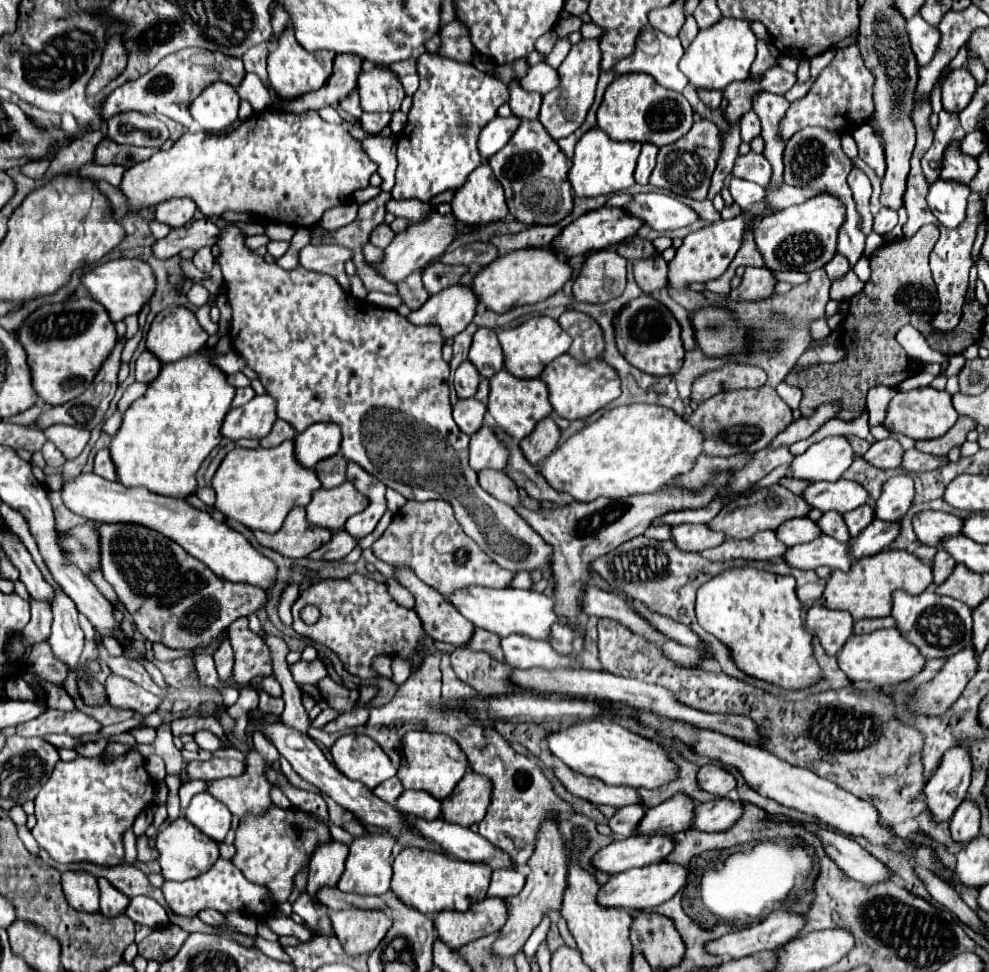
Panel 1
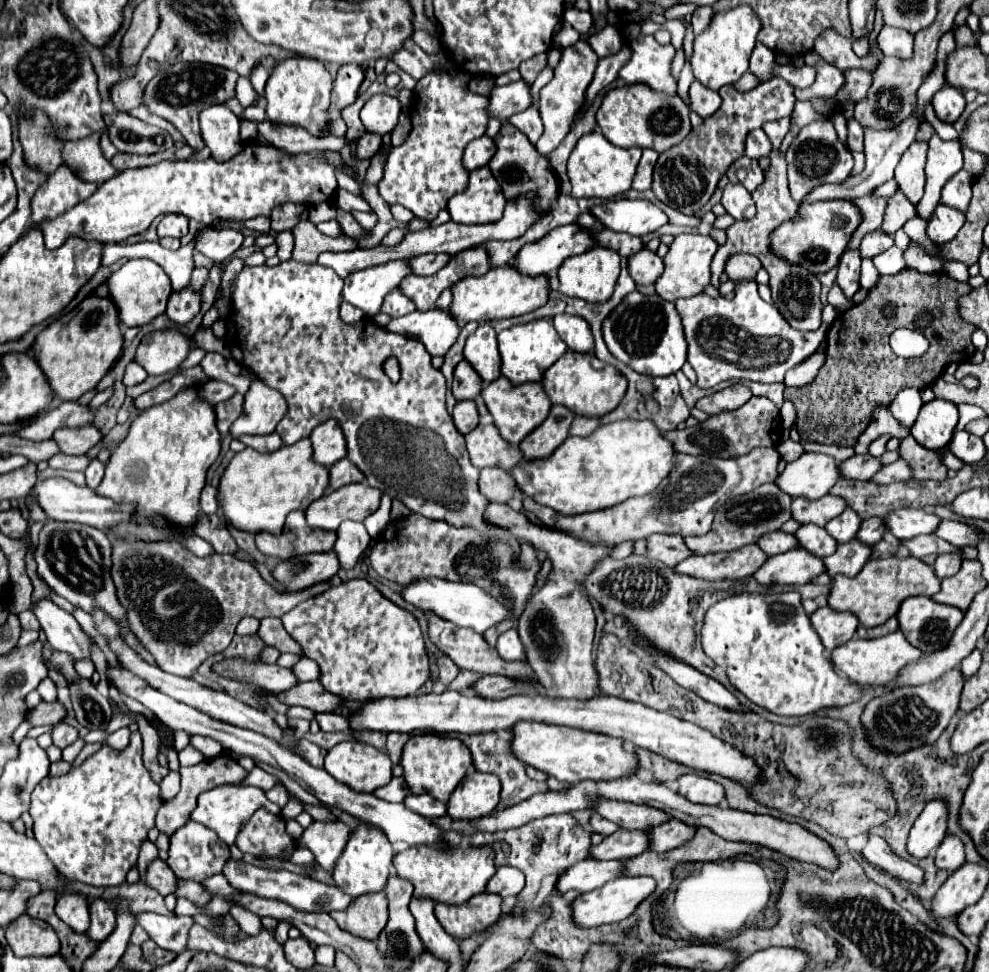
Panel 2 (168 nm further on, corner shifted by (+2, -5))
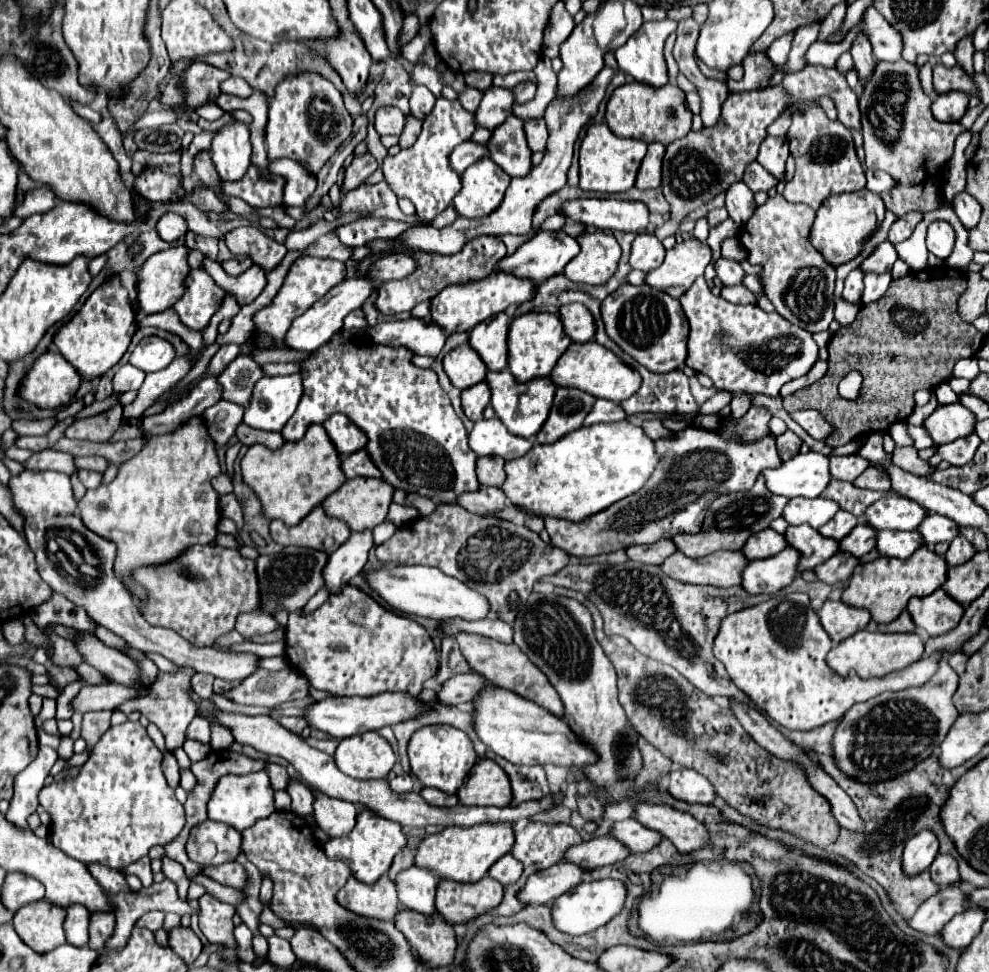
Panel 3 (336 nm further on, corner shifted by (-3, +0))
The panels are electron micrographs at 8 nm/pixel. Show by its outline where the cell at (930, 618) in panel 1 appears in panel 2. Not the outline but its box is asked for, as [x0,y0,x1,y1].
[898,597,964,653]

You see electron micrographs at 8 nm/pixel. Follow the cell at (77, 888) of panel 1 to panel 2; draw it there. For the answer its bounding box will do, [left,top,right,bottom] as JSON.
[56,895,88,933]

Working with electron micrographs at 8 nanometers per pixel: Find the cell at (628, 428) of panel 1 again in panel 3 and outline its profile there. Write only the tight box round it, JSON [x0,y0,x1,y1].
[501,420,657,522]

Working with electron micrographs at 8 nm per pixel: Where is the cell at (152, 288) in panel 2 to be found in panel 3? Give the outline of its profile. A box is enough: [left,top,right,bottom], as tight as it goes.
[135,246,189,314]

